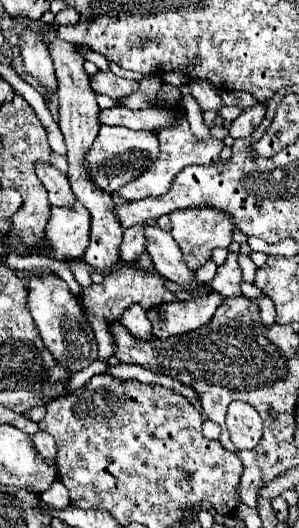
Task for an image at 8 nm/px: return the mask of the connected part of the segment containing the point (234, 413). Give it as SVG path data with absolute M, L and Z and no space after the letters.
M234 401L228 407L226 415L226 425L232 435L232 441L238 450L249 450L259 443L262 437L262 419L258 411L242 401Z

